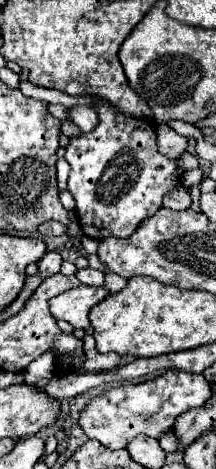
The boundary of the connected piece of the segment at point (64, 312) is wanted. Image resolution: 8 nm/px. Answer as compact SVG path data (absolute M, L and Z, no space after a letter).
M77 286L73 290L67 290L55 298L51 298L51 314L57 320L69 322L73 328L89 328L89 310L99 304L103 298L109 296L109 290L105 286Z

